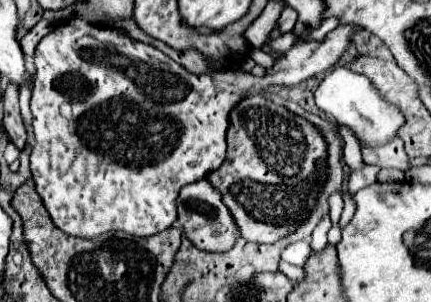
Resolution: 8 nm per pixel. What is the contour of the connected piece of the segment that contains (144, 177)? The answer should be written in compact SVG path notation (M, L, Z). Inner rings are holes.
M80 18L62 20L60 26L44 36L36 48L38 70L30 100L34 126L30 170L52 222L56 228L64 230L64 234L76 238L94 238L110 230L122 230L132 236L152 236L170 228L178 218L176 198L180 188L206 178L208 172L222 166L226 158L230 110L244 96L258 94L266 86L294 86L330 70L348 50L356 30L356 24L340 24L328 32L322 42L294 44L262 78L240 70L196 76L154 46L142 44L104 26L88 24ZM64 104L70 106L72 120L60 114Z

